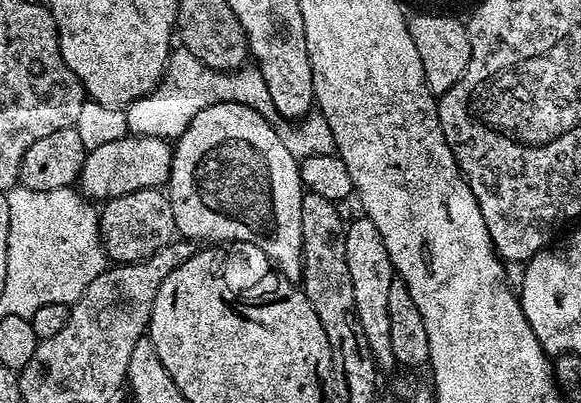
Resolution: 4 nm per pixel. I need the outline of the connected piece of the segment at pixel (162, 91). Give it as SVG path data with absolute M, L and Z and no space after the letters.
M178 46L171 51L170 61L162 81L147 96L133 100L126 105L124 115L131 133L136 136L151 136L161 140L177 141L184 134L188 122L213 104L247 104L254 108L265 120L271 122L279 119L276 106L265 85L264 78L254 66L243 66L235 72L217 72L200 62L187 48Z

